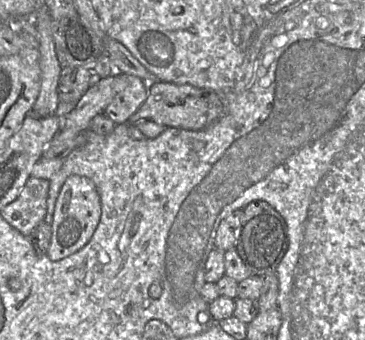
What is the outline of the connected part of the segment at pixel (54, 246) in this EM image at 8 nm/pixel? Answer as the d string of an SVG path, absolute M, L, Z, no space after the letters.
M71 175L64 182L57 197L51 224L52 235L46 251L52 261L62 260L83 248L93 236L101 217L101 203L97 188L89 178Z

